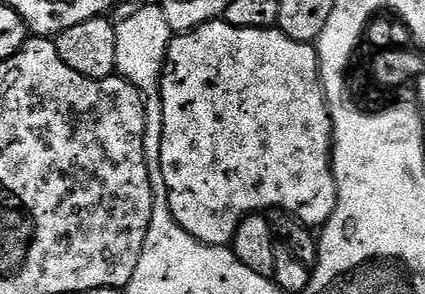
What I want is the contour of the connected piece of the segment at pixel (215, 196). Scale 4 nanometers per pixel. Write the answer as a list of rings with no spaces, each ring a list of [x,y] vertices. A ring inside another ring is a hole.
[[[224,20],[208,22],[191,32],[174,36],[169,42],[165,67],[161,73],[161,99],[163,184],[167,184],[167,200],[175,220],[188,234],[195,236],[195,240],[208,246],[229,246],[243,219],[271,210],[285,210],[295,214],[301,223],[310,228],[320,228],[327,220],[331,220],[331,212],[335,212],[337,203],[337,181],[333,175],[333,117],[329,114],[329,101],[325,99],[325,88],[321,83],[321,64],[316,49],[310,43],[291,40],[276,28],[252,30],[235,28]]]

